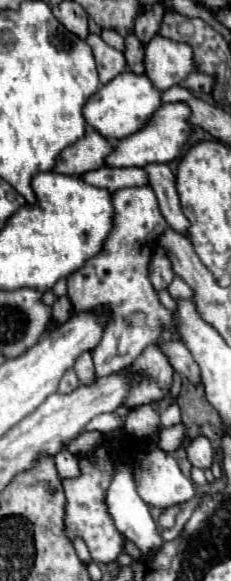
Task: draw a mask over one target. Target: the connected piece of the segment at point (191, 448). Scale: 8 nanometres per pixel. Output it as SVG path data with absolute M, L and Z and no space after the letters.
M203 436L191 440L187 444L187 456L189 456L189 462L201 470L207 470L213 466L213 448L211 448L211 442Z

